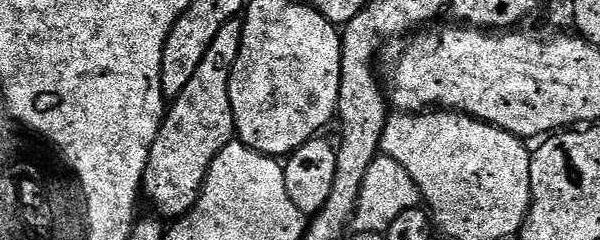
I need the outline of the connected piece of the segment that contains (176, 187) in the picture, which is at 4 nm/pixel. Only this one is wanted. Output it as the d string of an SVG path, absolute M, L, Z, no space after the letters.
M240 16L223 23L219 35L215 35L211 47L207 47L203 63L199 63L195 75L191 75L191 83L183 87L178 97L172 98L161 122L159 135L149 149L143 197L158 209L156 212L162 218L176 219L192 211L193 206L198 204L211 163L217 158L219 151L223 151L223 147L234 140L229 80L235 67L235 59L239 59L244 26L244 20Z

